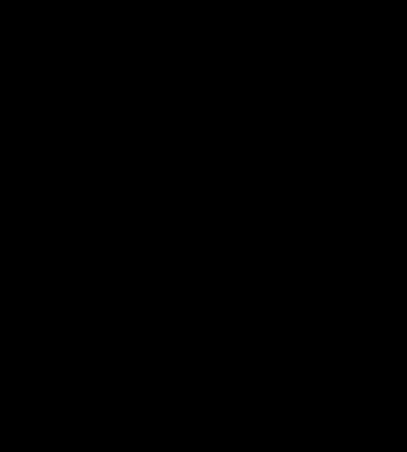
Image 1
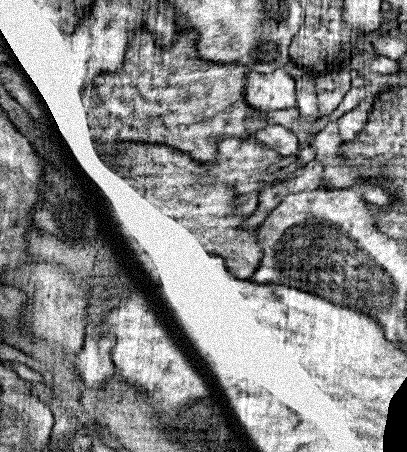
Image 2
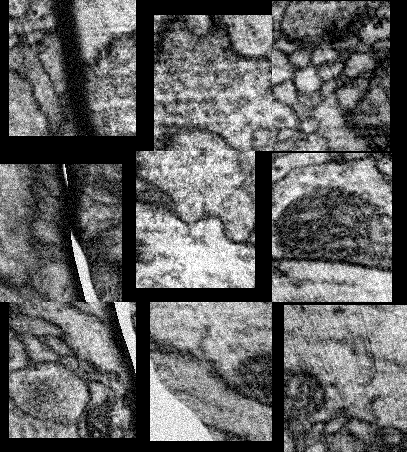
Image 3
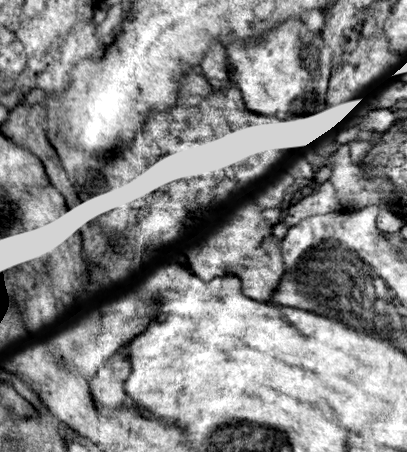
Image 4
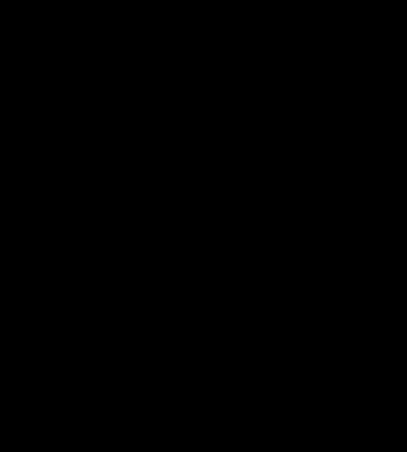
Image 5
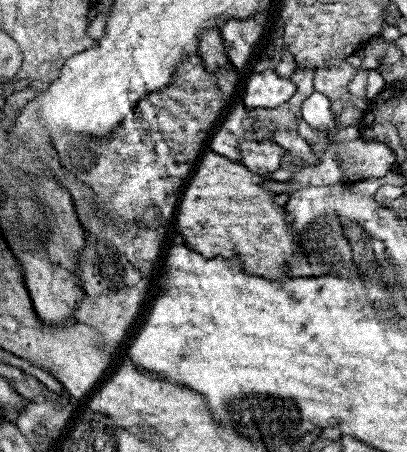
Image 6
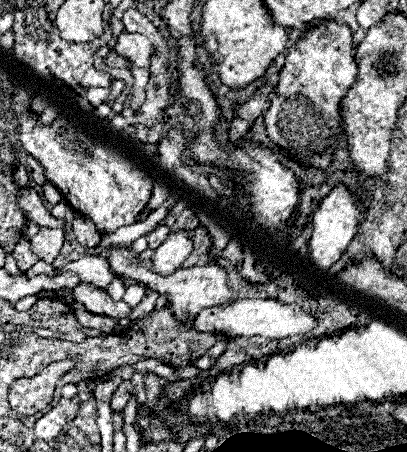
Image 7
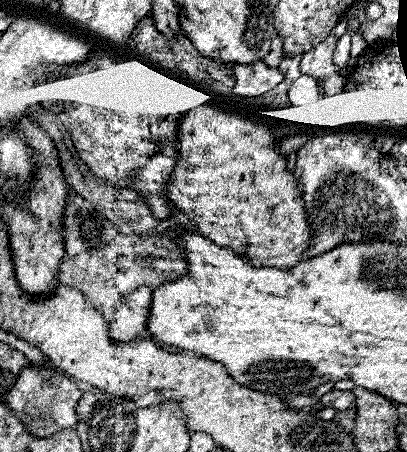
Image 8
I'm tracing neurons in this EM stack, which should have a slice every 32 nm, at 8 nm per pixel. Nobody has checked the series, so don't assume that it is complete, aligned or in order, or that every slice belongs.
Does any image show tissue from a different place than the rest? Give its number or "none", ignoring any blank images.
7

